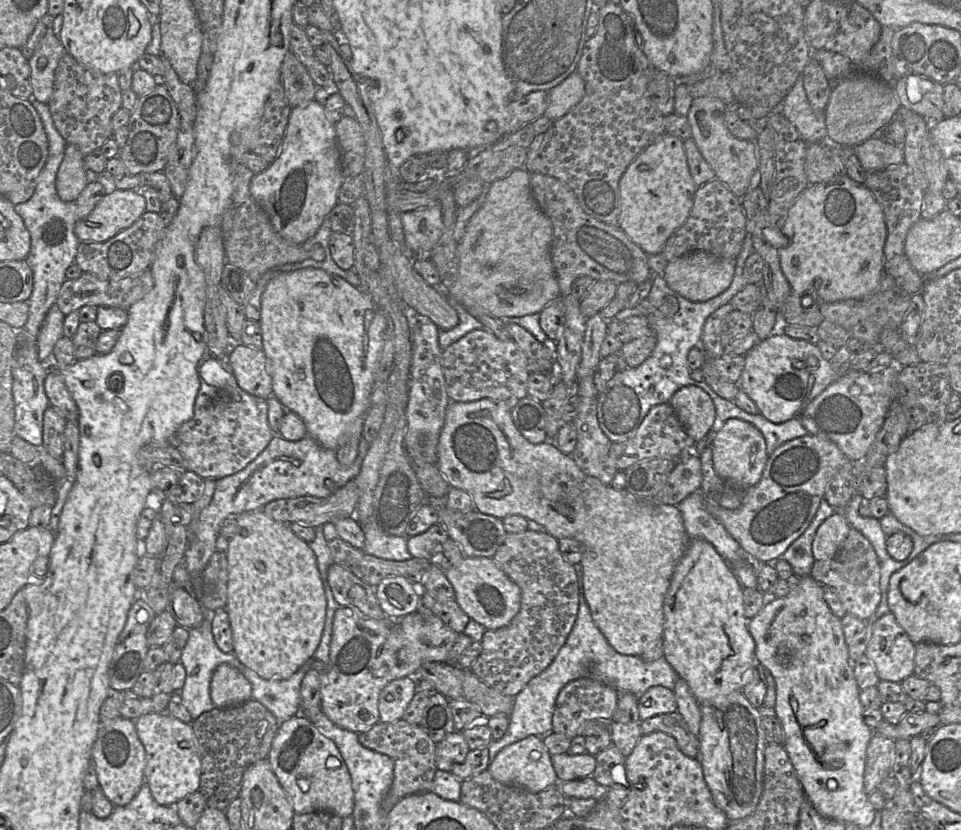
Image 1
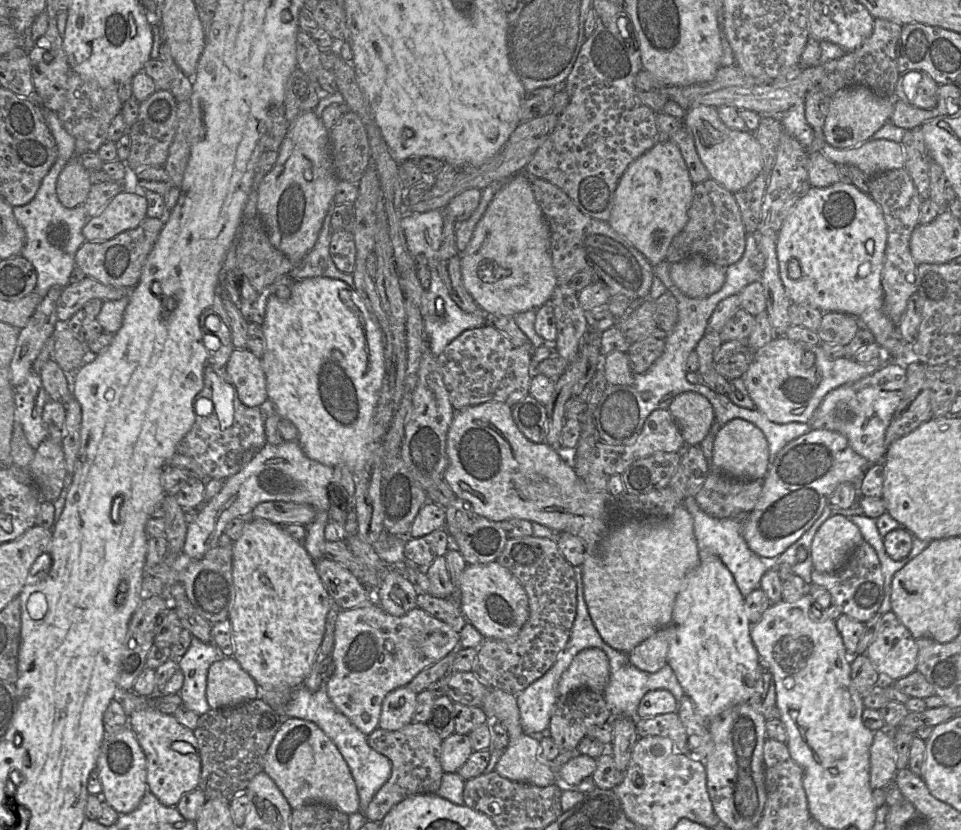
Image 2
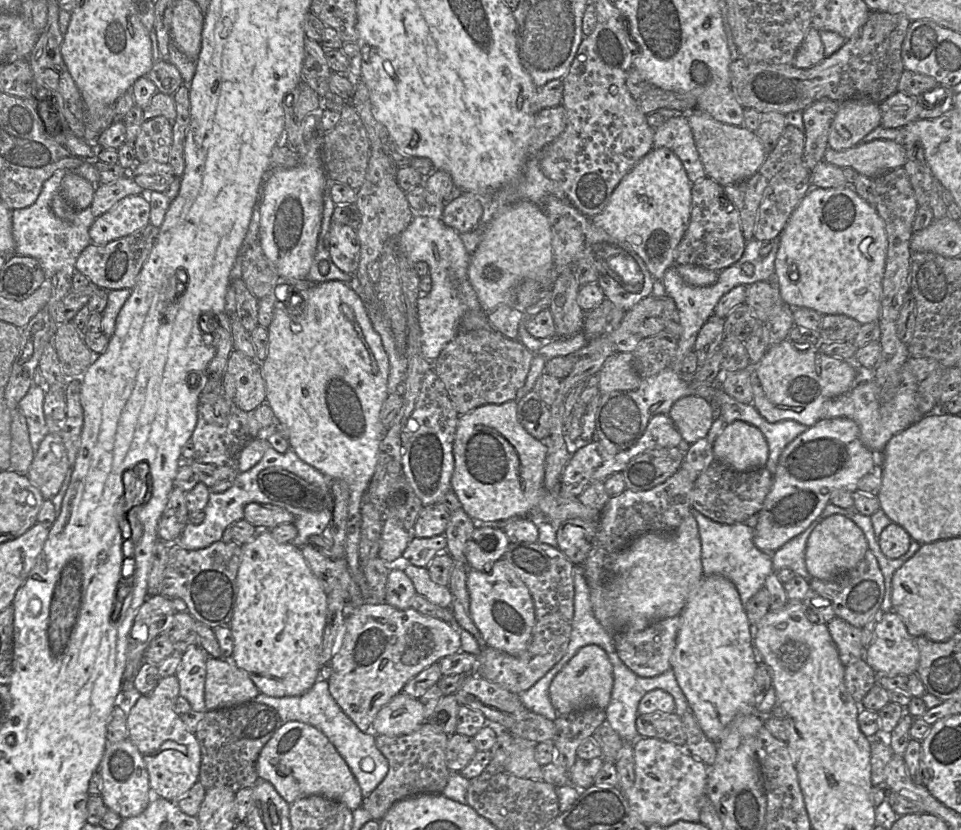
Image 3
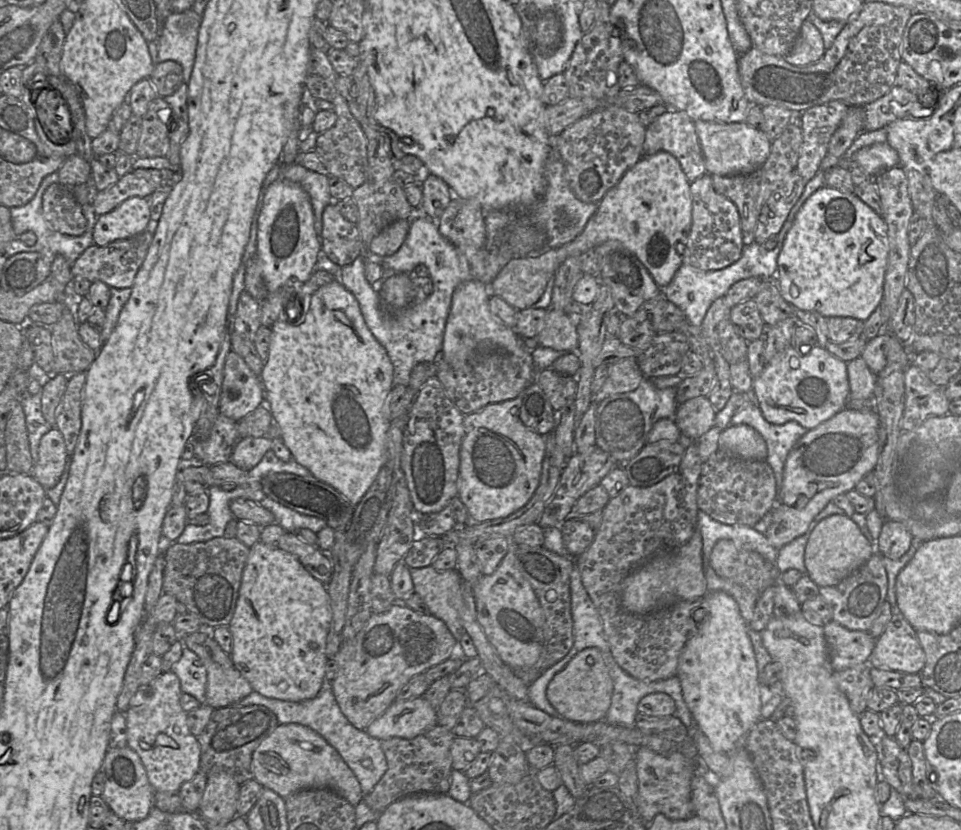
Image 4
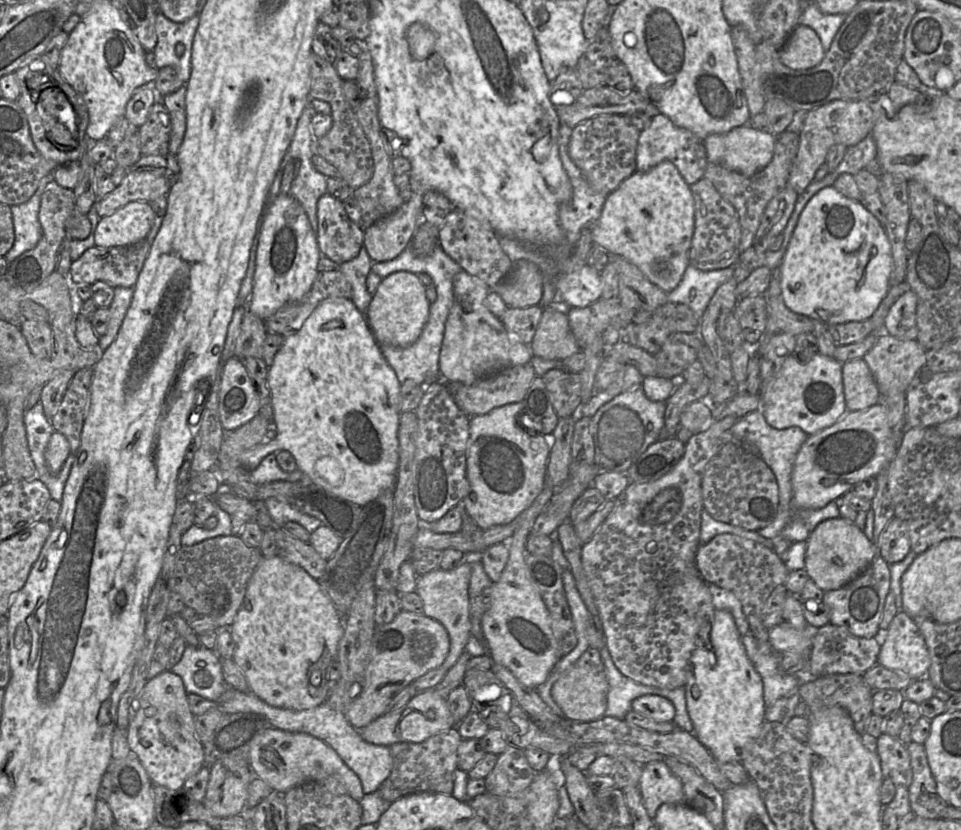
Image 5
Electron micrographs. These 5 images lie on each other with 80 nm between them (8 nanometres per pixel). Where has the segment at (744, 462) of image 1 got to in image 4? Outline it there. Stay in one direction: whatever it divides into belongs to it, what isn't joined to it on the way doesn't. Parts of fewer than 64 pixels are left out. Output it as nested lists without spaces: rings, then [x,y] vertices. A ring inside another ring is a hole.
[[[729,425],[721,431],[718,449],[744,459],[765,460],[767,447],[762,436],[748,425]]]

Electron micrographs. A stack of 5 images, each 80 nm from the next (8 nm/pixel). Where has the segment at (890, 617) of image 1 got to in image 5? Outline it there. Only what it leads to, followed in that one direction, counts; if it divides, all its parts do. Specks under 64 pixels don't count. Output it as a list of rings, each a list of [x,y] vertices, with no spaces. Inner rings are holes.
[[[905,612],[897,613],[891,621],[877,664],[905,673],[913,681],[926,676],[931,665],[928,648],[918,626]]]

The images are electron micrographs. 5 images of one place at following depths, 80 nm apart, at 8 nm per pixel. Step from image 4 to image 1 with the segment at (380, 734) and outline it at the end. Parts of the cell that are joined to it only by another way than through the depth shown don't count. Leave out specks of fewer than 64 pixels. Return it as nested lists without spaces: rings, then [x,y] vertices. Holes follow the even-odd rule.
[[[405,676],[390,681],[380,692],[378,700],[379,722],[400,720],[416,693],[416,679]]]

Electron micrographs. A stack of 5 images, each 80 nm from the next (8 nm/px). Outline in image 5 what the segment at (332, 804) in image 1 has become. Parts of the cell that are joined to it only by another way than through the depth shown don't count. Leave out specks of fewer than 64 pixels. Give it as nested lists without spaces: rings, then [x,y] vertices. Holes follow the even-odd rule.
[[[267,728],[251,741],[249,756],[249,765],[254,777],[266,782],[280,795],[305,782],[328,776],[339,777],[354,800],[360,802],[364,795],[359,777],[343,762],[336,751],[309,734]]]

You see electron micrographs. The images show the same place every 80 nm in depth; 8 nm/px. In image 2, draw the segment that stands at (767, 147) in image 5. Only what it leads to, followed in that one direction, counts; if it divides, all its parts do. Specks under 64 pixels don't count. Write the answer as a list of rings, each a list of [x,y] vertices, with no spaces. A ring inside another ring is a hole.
[[[698,106],[687,111],[684,125],[694,137],[695,147],[710,178],[728,191],[736,193],[750,184],[763,170],[762,149],[750,131],[739,131],[727,127],[718,115],[715,106]]]

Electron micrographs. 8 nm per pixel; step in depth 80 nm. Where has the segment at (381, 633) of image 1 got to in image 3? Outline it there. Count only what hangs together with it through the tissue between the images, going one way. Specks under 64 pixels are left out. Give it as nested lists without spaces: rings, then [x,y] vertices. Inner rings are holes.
[[[363,603],[358,608],[349,611],[349,613],[345,616],[343,622],[343,637],[338,644],[337,649],[335,650],[333,657],[332,657],[332,674],[328,680],[329,691],[334,700],[337,702],[339,707],[342,711],[356,724],[356,726],[365,733],[372,733],[371,725],[381,710],[381,708],[387,704],[393,696],[398,694],[402,691],[405,684],[415,677],[418,673],[420,673],[425,668],[429,667],[433,663],[440,661],[440,659],[451,655],[457,651],[462,651],[460,649],[461,640],[460,640],[460,633],[455,630],[449,623],[432,617],[426,616],[418,612],[417,610],[413,609],[412,607],[399,610],[389,604],[370,604],[370,603]]]

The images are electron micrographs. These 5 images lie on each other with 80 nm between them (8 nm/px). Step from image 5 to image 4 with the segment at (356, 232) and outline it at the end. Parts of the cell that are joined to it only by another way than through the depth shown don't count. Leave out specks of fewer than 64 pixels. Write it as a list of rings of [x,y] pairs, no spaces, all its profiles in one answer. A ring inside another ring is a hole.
[[[335,202],[323,211],[321,249],[335,264],[344,267],[364,252],[364,244],[357,224],[348,221],[336,208]]]

